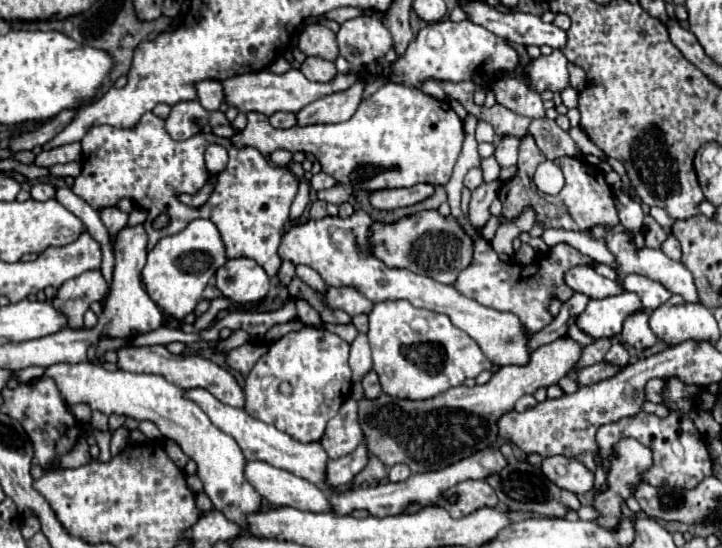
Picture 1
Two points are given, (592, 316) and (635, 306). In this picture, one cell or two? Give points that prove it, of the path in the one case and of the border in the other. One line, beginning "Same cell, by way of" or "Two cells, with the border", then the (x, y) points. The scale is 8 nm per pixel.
Same cell, by way of (613, 306)

